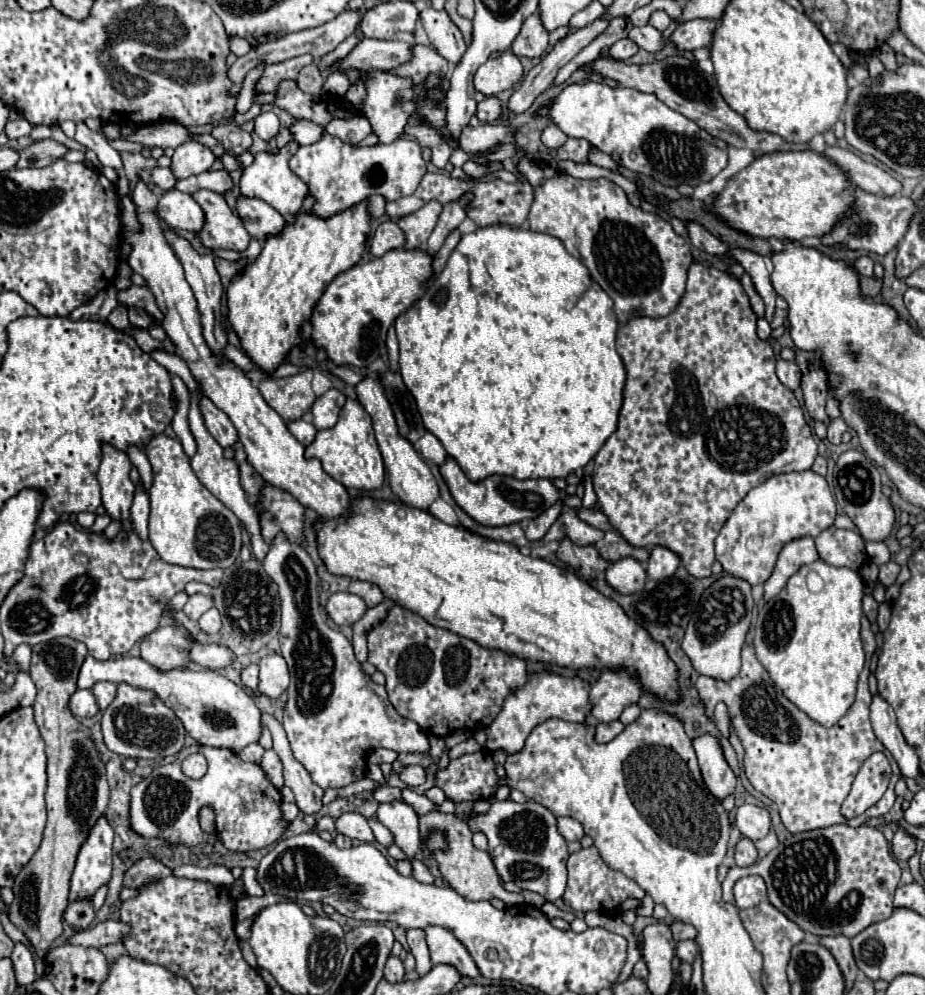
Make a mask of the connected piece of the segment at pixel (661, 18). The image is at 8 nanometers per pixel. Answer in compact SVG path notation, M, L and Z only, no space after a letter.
M657 10L651 13L649 25L653 25L655 29L665 31L665 29L669 27L669 23L671 23L671 17L669 17L665 11Z

